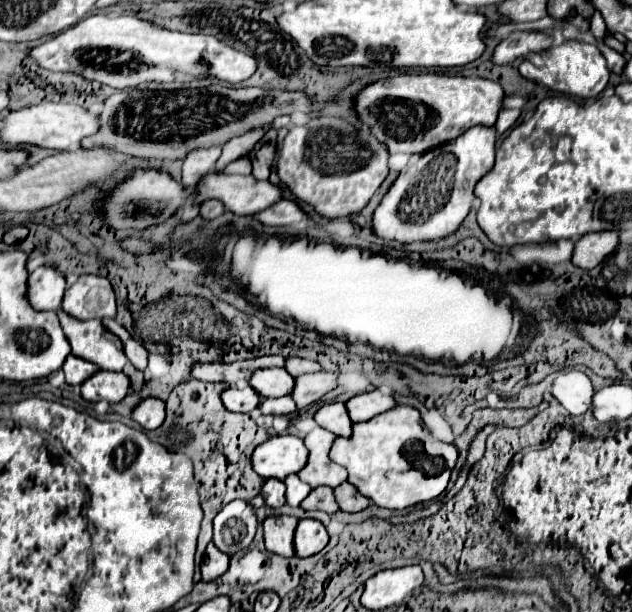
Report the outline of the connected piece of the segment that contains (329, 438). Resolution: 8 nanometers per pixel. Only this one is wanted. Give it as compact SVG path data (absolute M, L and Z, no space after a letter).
M315 427L305 437L305 445L309 449L309 461L305 469L301 469L297 475L301 481L311 485L311 489L321 485L335 489L343 481L347 481L347 469L343 469L341 465L329 459L329 449L333 441L335 441L335 435L323 427Z

